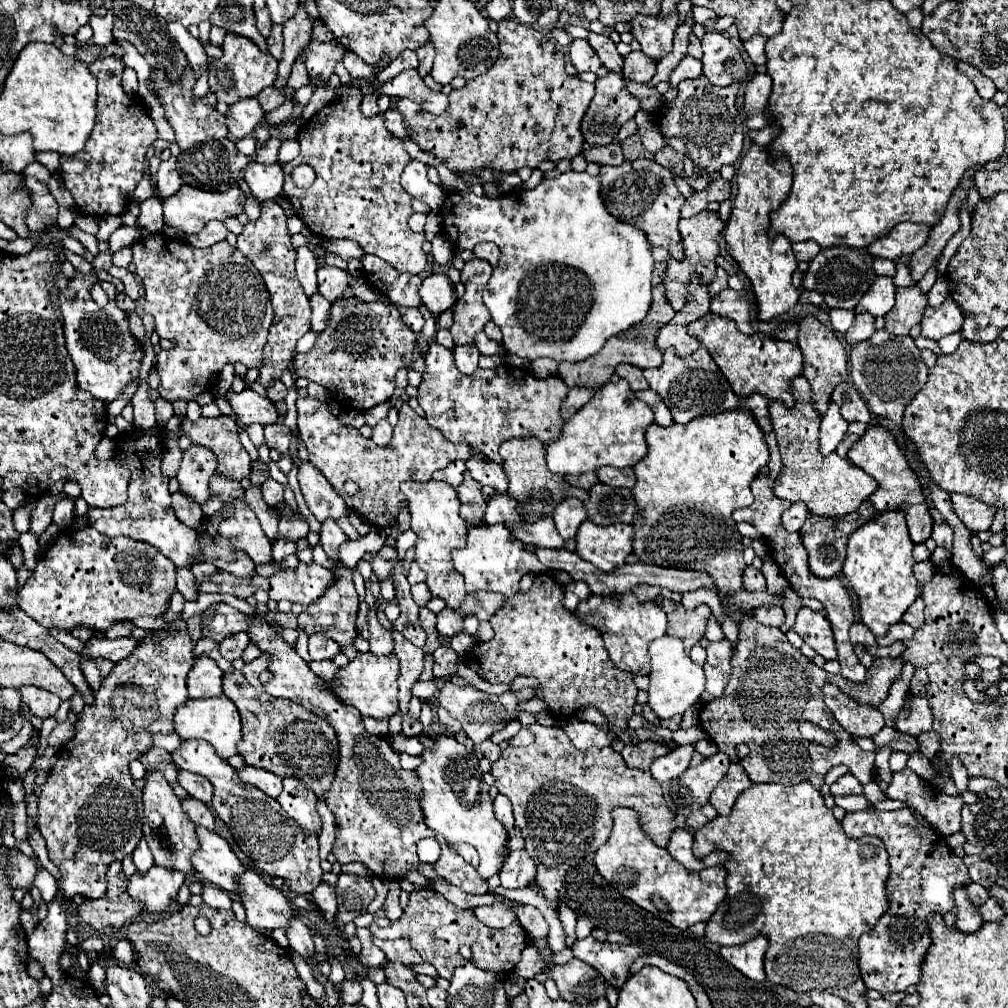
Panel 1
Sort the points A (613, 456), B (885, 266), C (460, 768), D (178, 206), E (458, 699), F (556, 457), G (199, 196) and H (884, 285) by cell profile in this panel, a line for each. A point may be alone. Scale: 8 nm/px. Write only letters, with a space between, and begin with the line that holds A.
A F
B
C
D G
E
H

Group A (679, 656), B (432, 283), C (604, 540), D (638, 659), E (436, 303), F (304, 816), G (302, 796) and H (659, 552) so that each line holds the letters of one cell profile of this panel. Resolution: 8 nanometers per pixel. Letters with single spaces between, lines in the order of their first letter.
A
B E
C
D
F G
H

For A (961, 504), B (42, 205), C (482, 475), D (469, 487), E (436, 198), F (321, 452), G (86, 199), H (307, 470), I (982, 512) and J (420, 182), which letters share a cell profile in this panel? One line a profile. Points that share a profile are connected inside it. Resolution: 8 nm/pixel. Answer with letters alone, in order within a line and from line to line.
A I
B
C
D
E J
F
G
H

